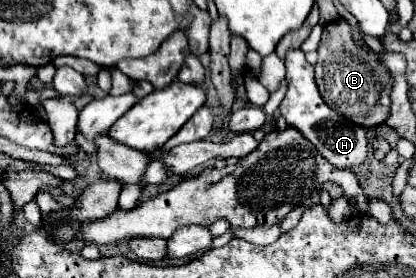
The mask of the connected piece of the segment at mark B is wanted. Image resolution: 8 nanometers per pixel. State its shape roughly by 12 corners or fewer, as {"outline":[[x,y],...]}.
{"outline":[[342,17],[324,27],[322,99],[364,129],[388,119],[392,75]]}

